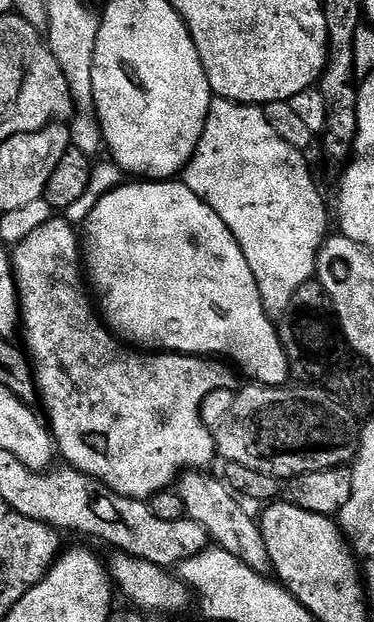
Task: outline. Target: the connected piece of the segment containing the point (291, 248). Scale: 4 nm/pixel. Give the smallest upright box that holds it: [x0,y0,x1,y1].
[183,98,327,318]

